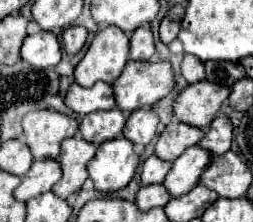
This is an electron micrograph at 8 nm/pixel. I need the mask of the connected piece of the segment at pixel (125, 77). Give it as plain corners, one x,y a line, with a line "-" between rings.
129,60
121,76
113,82
115,102
121,112
151,108
171,94
175,88
175,74
171,62
159,60

